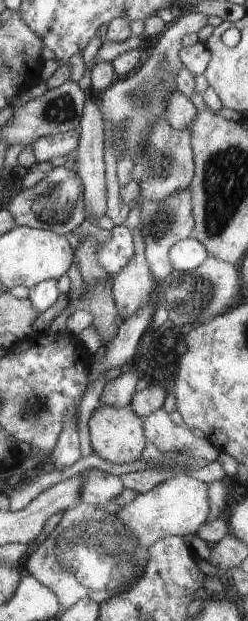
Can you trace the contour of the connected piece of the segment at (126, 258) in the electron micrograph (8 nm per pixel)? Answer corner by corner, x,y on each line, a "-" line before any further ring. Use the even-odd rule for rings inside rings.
124,225
115,226
111,232
112,239
107,243
99,243
97,253
98,261
107,273
104,277
106,281
112,281
113,277
128,265
135,254
133,233
130,228

